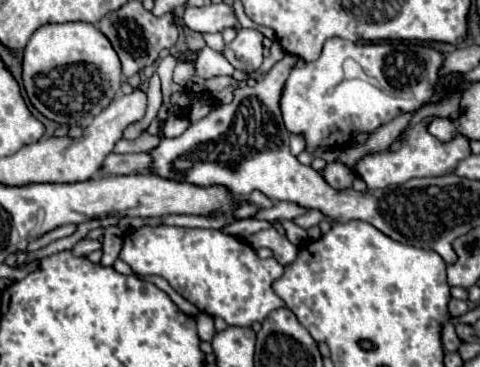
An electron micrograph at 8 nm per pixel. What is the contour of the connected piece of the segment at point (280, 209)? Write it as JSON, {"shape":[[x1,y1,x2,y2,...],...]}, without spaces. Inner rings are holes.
{"shape":[[278,202,278,204,276,204,274,208,270,208,270,210,260,210,260,214,258,214,256,218,262,218,262,220,282,220,282,218,292,220,292,218,302,216,302,214,306,214,306,212,308,212,306,208,302,208,302,206,294,204,294,202]]}

